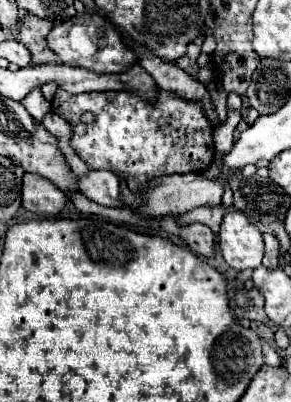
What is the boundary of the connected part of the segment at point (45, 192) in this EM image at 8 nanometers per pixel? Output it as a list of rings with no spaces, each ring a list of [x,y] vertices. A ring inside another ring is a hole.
[[[25,172],[23,176],[23,208],[41,216],[55,216],[67,202],[67,196],[47,178]]]

